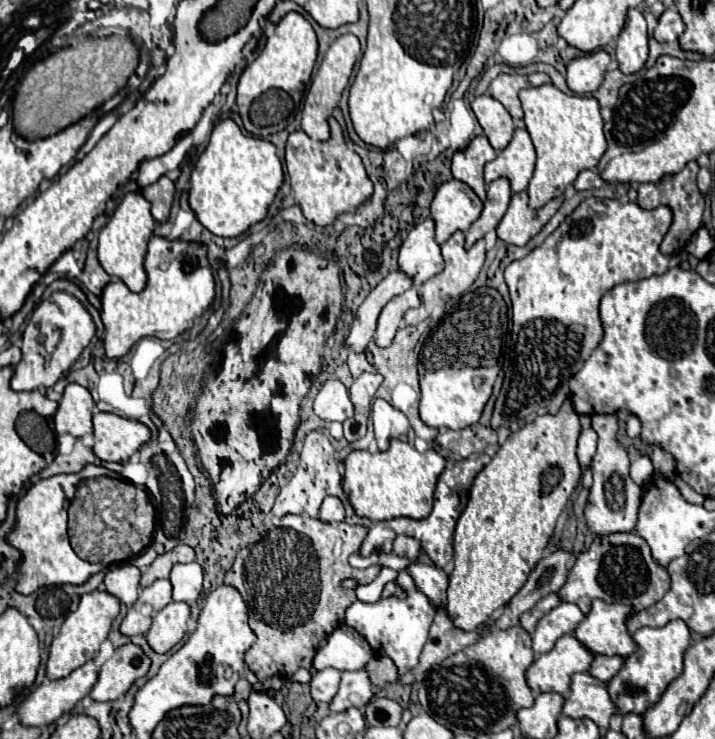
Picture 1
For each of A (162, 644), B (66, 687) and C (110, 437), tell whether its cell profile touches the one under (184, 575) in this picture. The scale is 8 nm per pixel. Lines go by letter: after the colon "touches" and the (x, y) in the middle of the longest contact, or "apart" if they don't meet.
A: touches (183, 601)
B: apart
C: apart

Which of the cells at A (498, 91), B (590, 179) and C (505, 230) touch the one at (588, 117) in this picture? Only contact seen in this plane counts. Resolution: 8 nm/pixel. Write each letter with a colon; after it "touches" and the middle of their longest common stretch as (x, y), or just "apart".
A: touches (521, 103)
B: touches (579, 173)
C: touches (544, 204)

